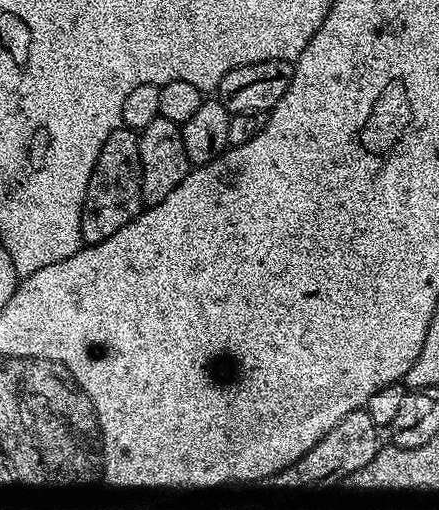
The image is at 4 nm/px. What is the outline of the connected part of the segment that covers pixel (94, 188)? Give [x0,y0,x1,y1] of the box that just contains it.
[80,127,143,245]

